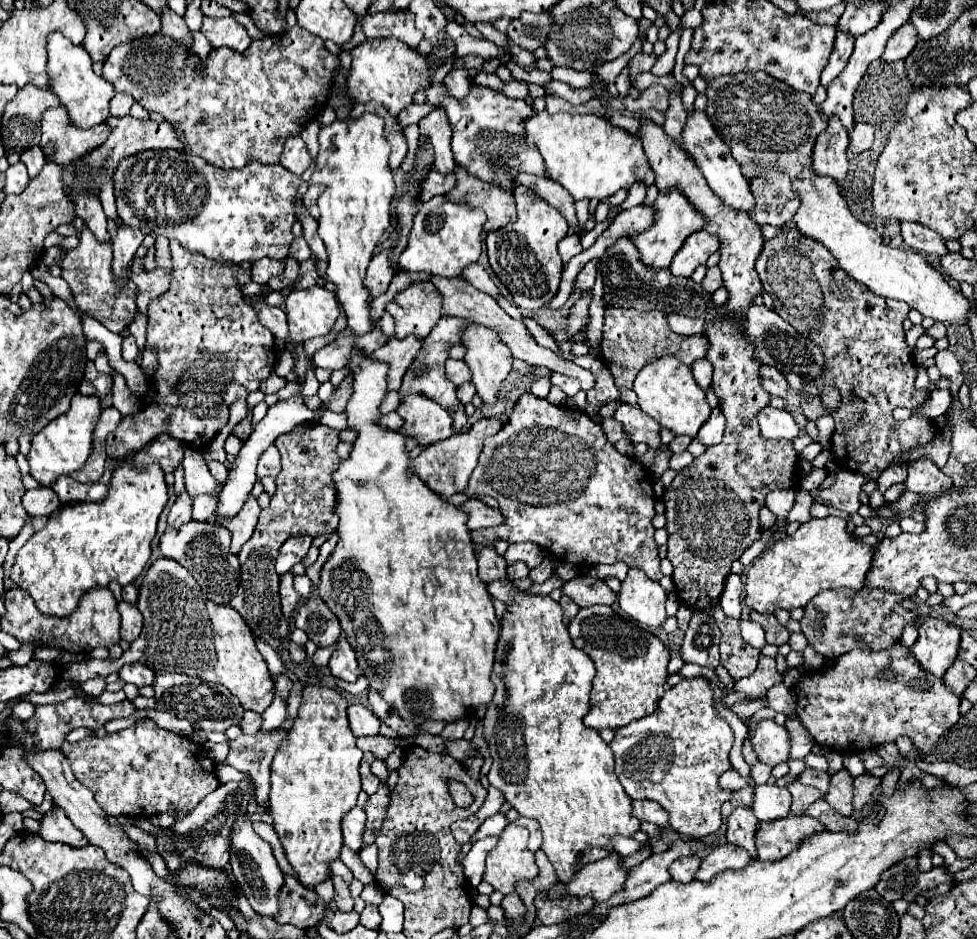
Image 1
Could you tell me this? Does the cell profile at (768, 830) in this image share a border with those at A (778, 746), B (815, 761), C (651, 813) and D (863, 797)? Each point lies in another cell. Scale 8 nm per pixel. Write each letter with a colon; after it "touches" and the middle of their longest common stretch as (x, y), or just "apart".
A: apart
B: apart
C: apart
D: apart

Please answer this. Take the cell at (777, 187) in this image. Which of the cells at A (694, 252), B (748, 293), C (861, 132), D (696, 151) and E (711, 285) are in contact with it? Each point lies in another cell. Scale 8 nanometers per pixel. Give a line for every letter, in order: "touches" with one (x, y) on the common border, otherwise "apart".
A: apart
B: touches (754, 221)
C: apart
D: touches (753, 197)
E: apart

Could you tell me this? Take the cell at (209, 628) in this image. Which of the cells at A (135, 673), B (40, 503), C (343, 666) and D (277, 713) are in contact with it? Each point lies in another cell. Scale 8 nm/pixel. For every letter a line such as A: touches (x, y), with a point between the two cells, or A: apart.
A: touches (145, 666)
B: apart
C: apart
D: touches (269, 705)

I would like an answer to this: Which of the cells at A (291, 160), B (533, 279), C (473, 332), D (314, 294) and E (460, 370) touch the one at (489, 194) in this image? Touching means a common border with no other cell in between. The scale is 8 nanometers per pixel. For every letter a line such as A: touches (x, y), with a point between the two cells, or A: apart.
A: apart
B: touches (510, 220)
C: apart
D: apart
E: apart

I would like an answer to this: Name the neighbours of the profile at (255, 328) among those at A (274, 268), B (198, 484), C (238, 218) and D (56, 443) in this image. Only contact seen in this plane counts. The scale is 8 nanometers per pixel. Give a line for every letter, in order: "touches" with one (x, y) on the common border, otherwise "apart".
A: touches (251, 271)
B: touches (194, 447)
C: touches (208, 256)
D: touches (92, 444)

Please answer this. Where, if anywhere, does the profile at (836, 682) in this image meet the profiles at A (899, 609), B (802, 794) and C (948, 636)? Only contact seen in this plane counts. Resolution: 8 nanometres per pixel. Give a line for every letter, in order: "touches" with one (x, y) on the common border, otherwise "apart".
A: touches (863, 647)
B: apart
C: touches (923, 667)

